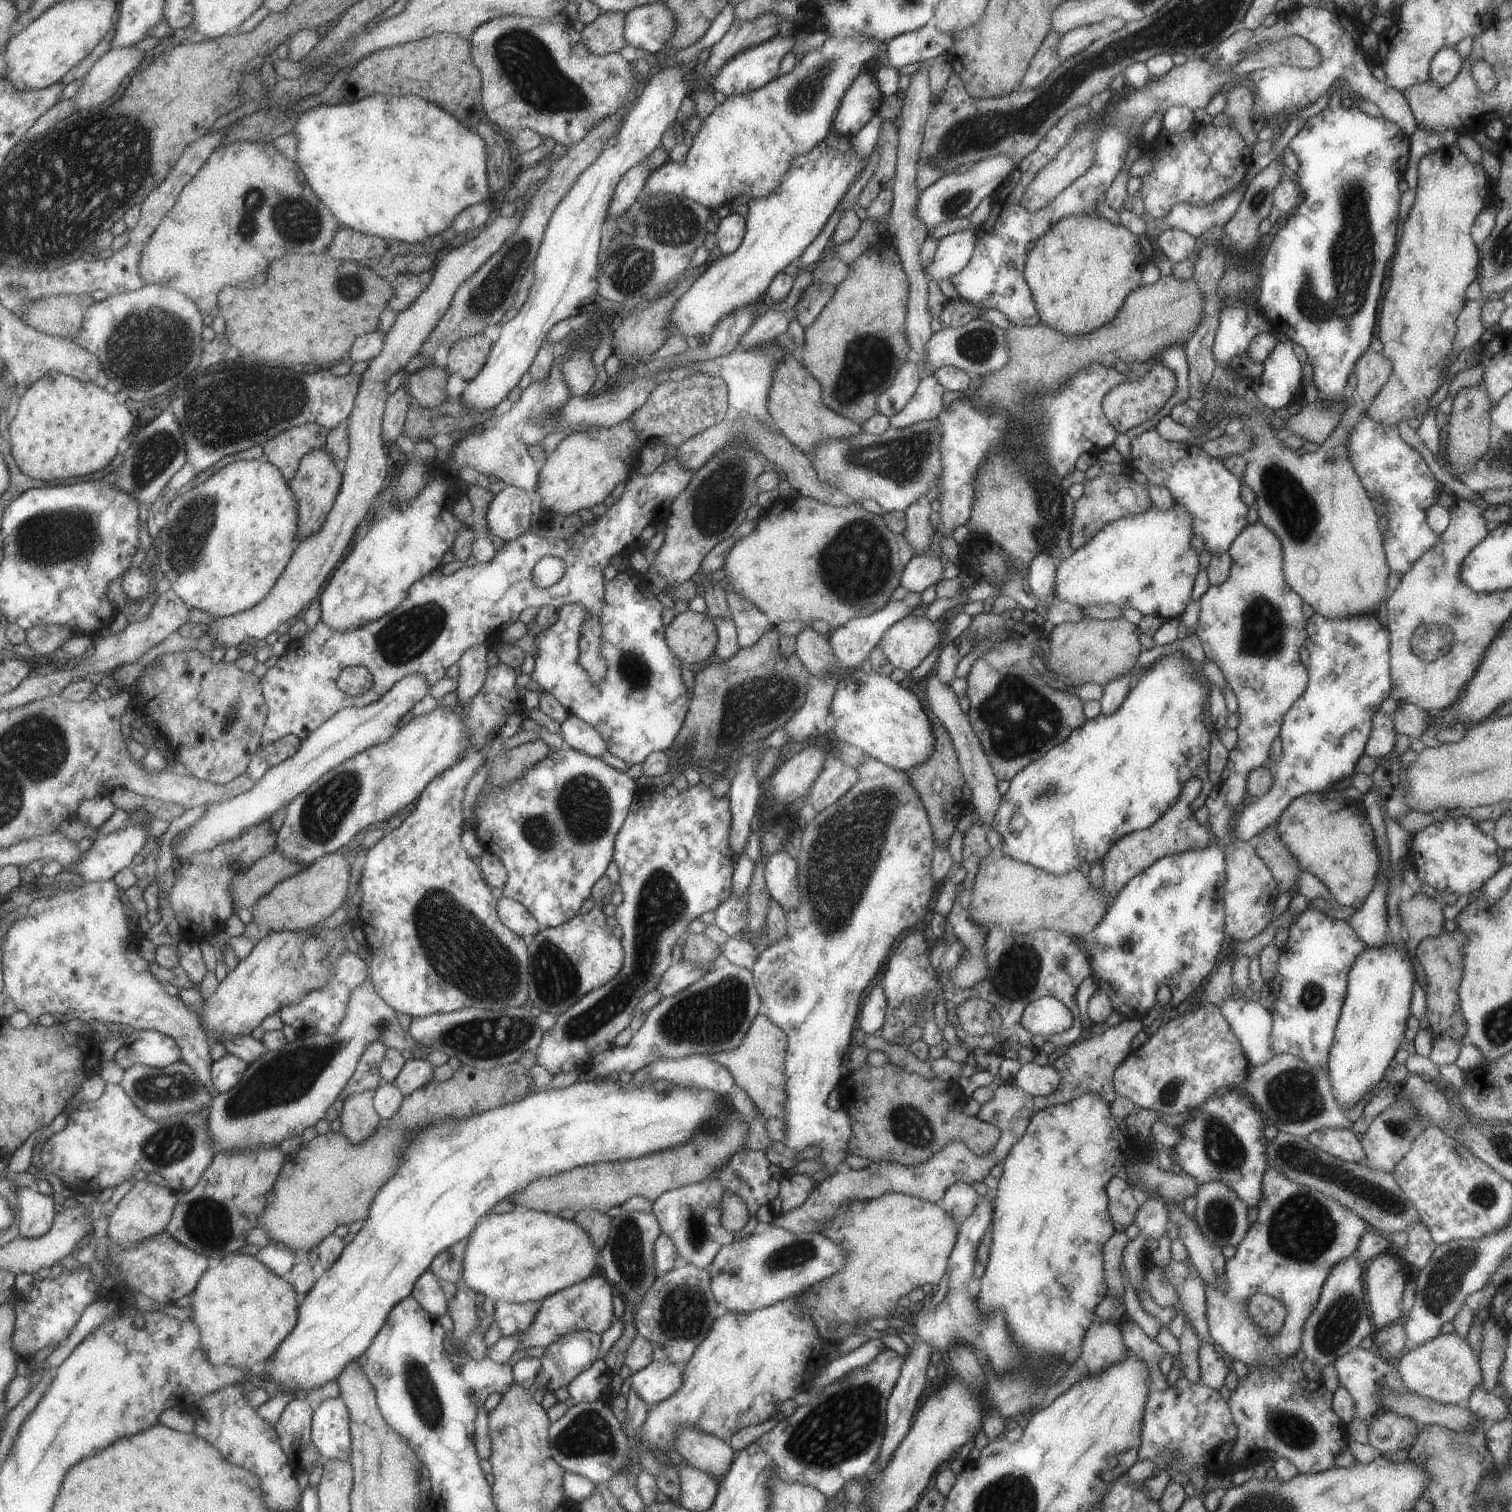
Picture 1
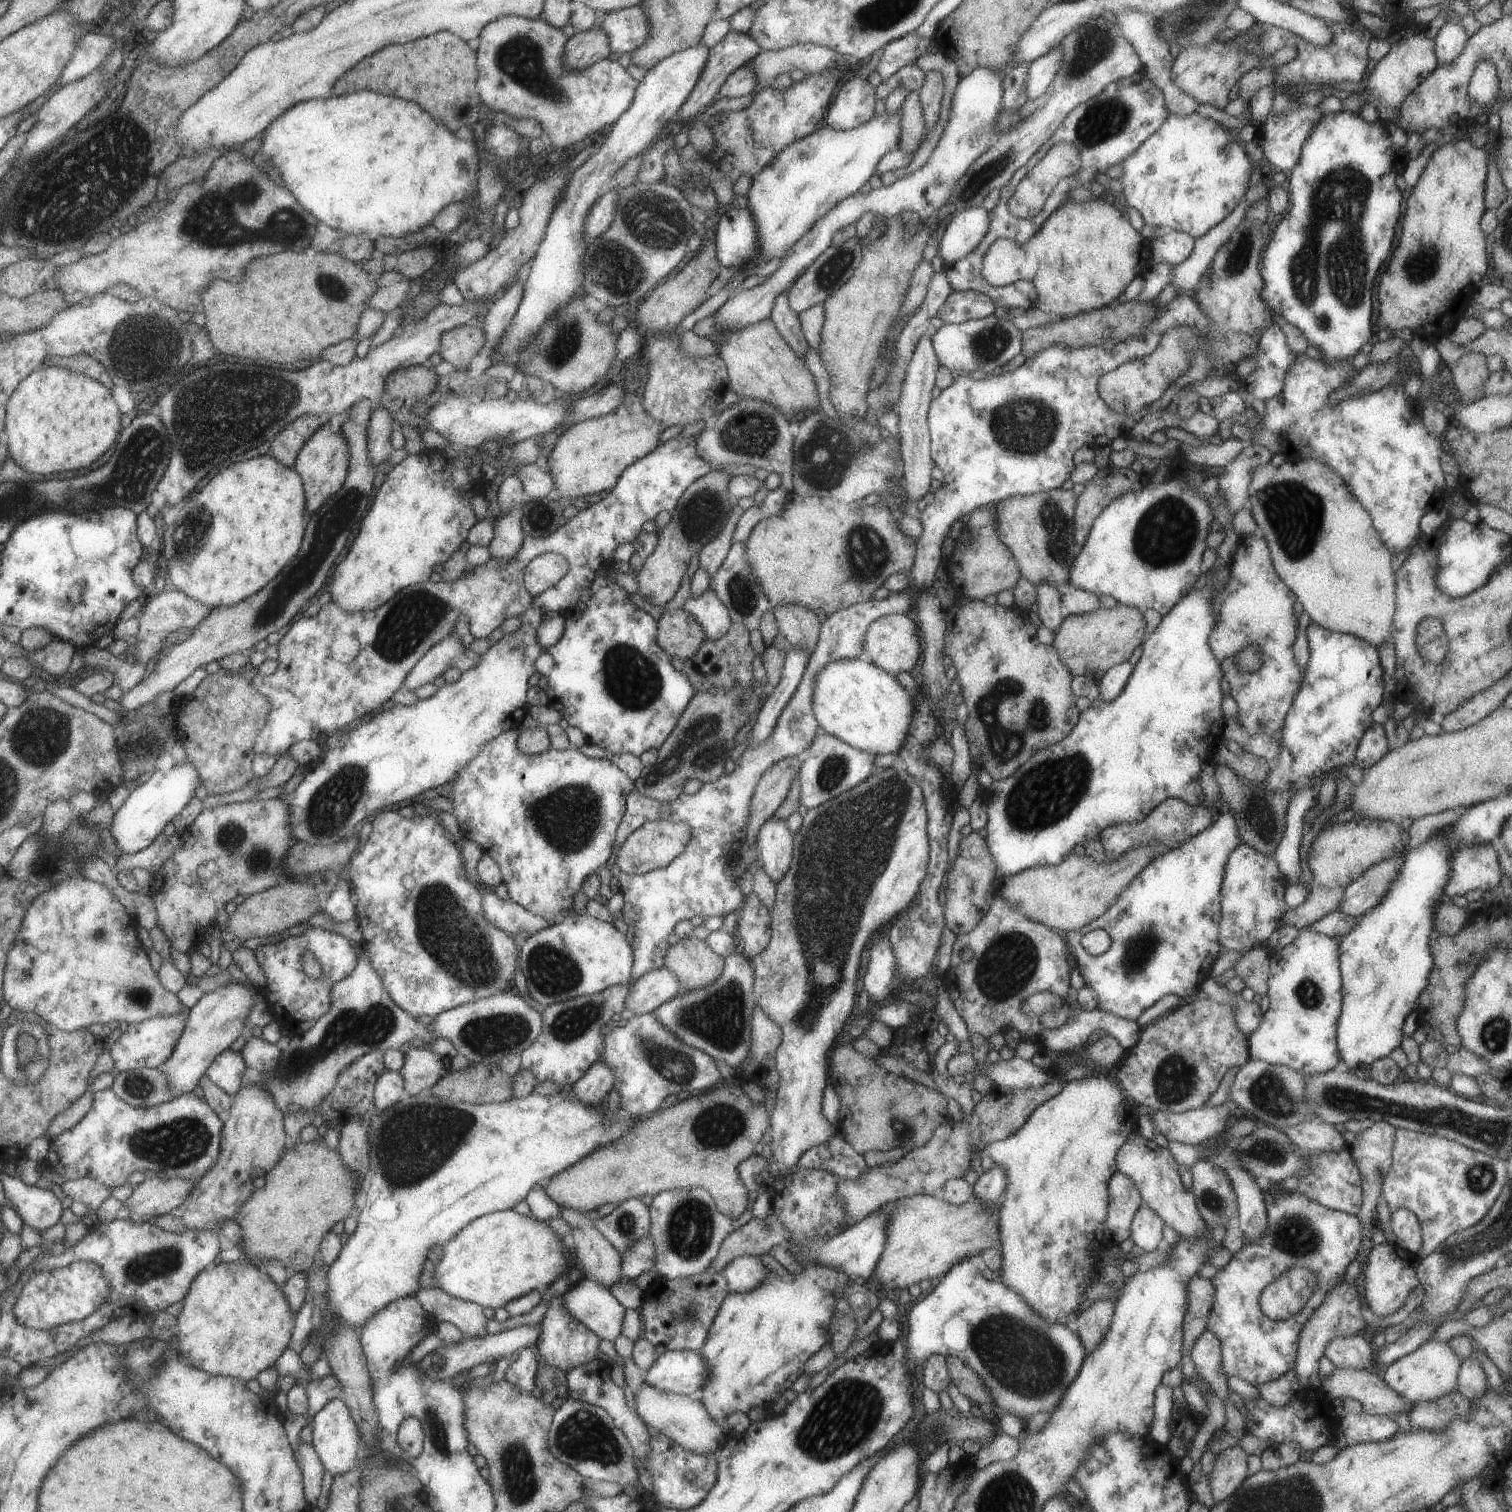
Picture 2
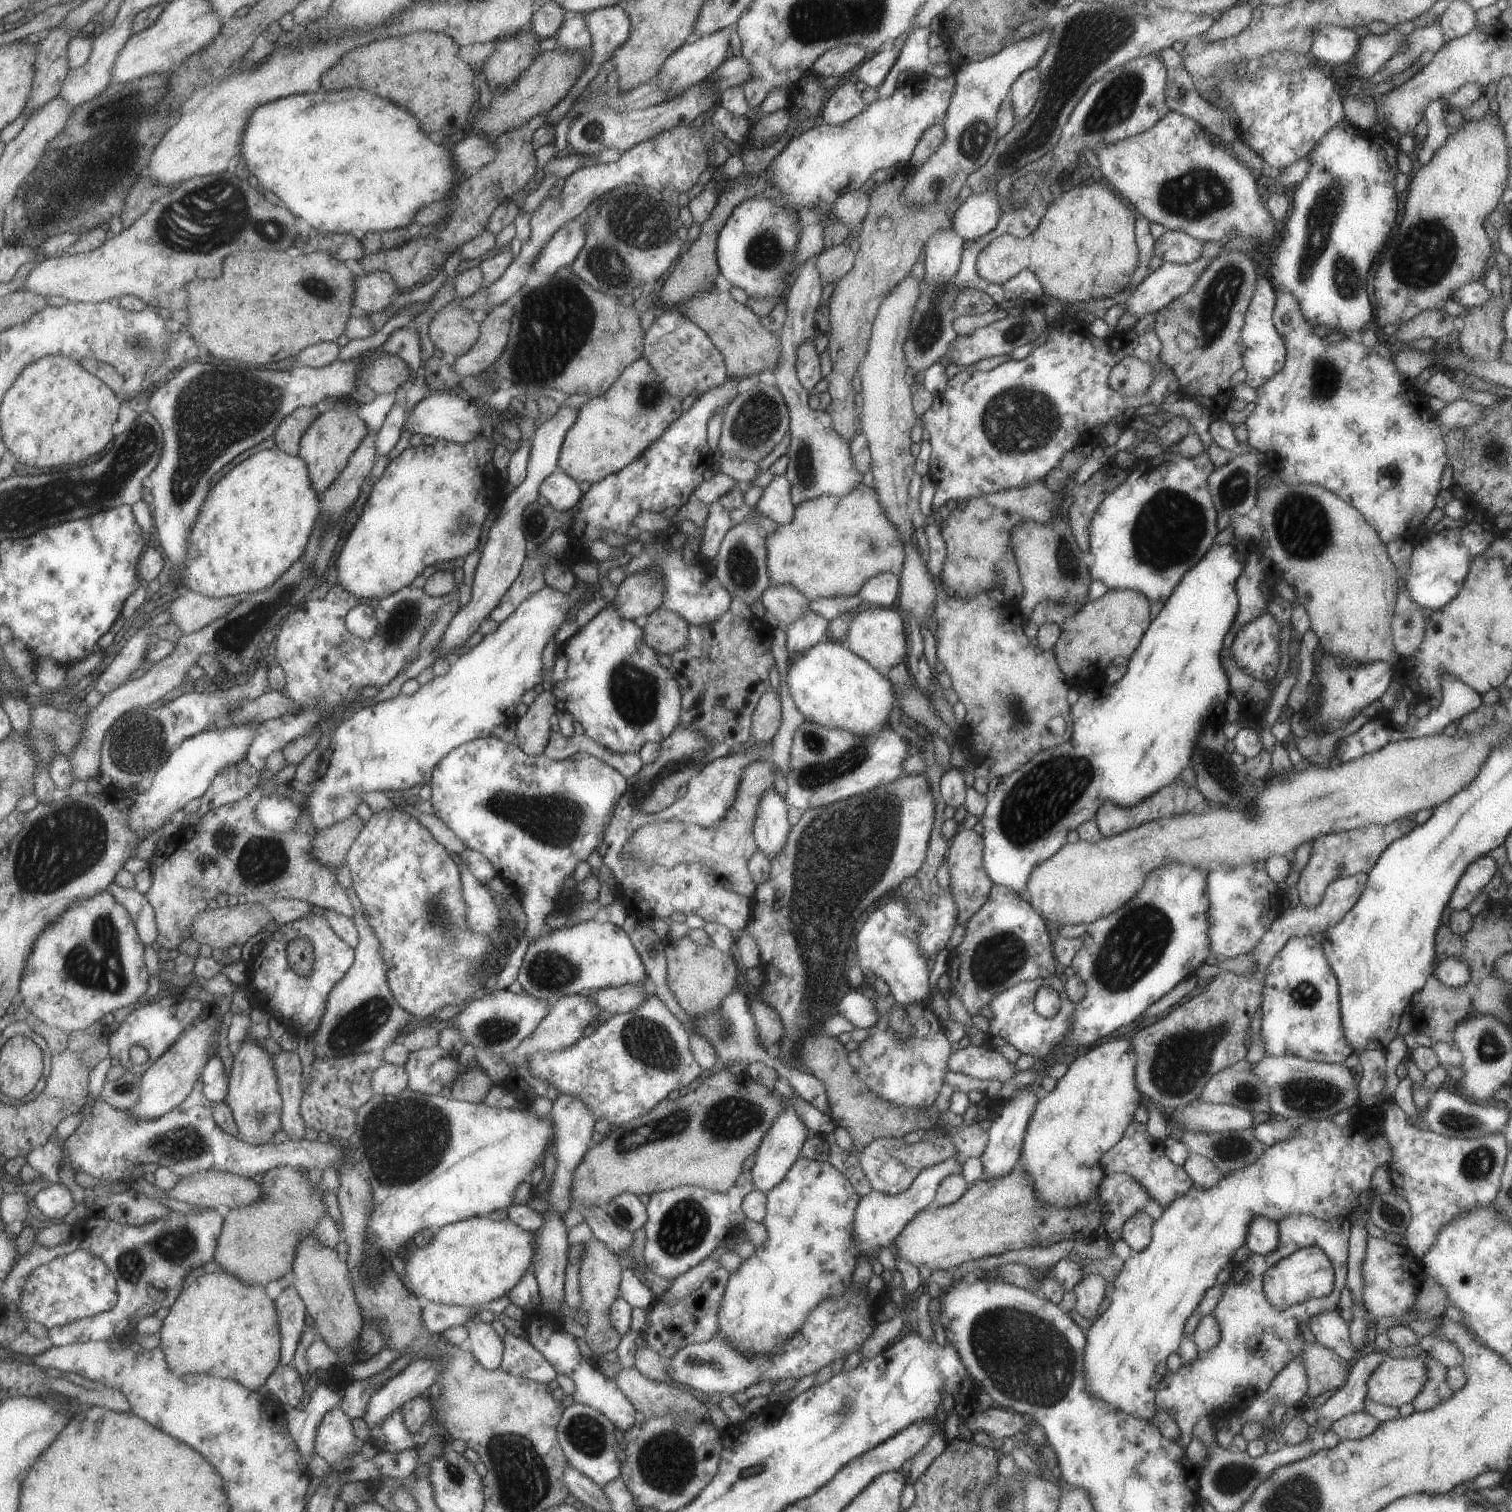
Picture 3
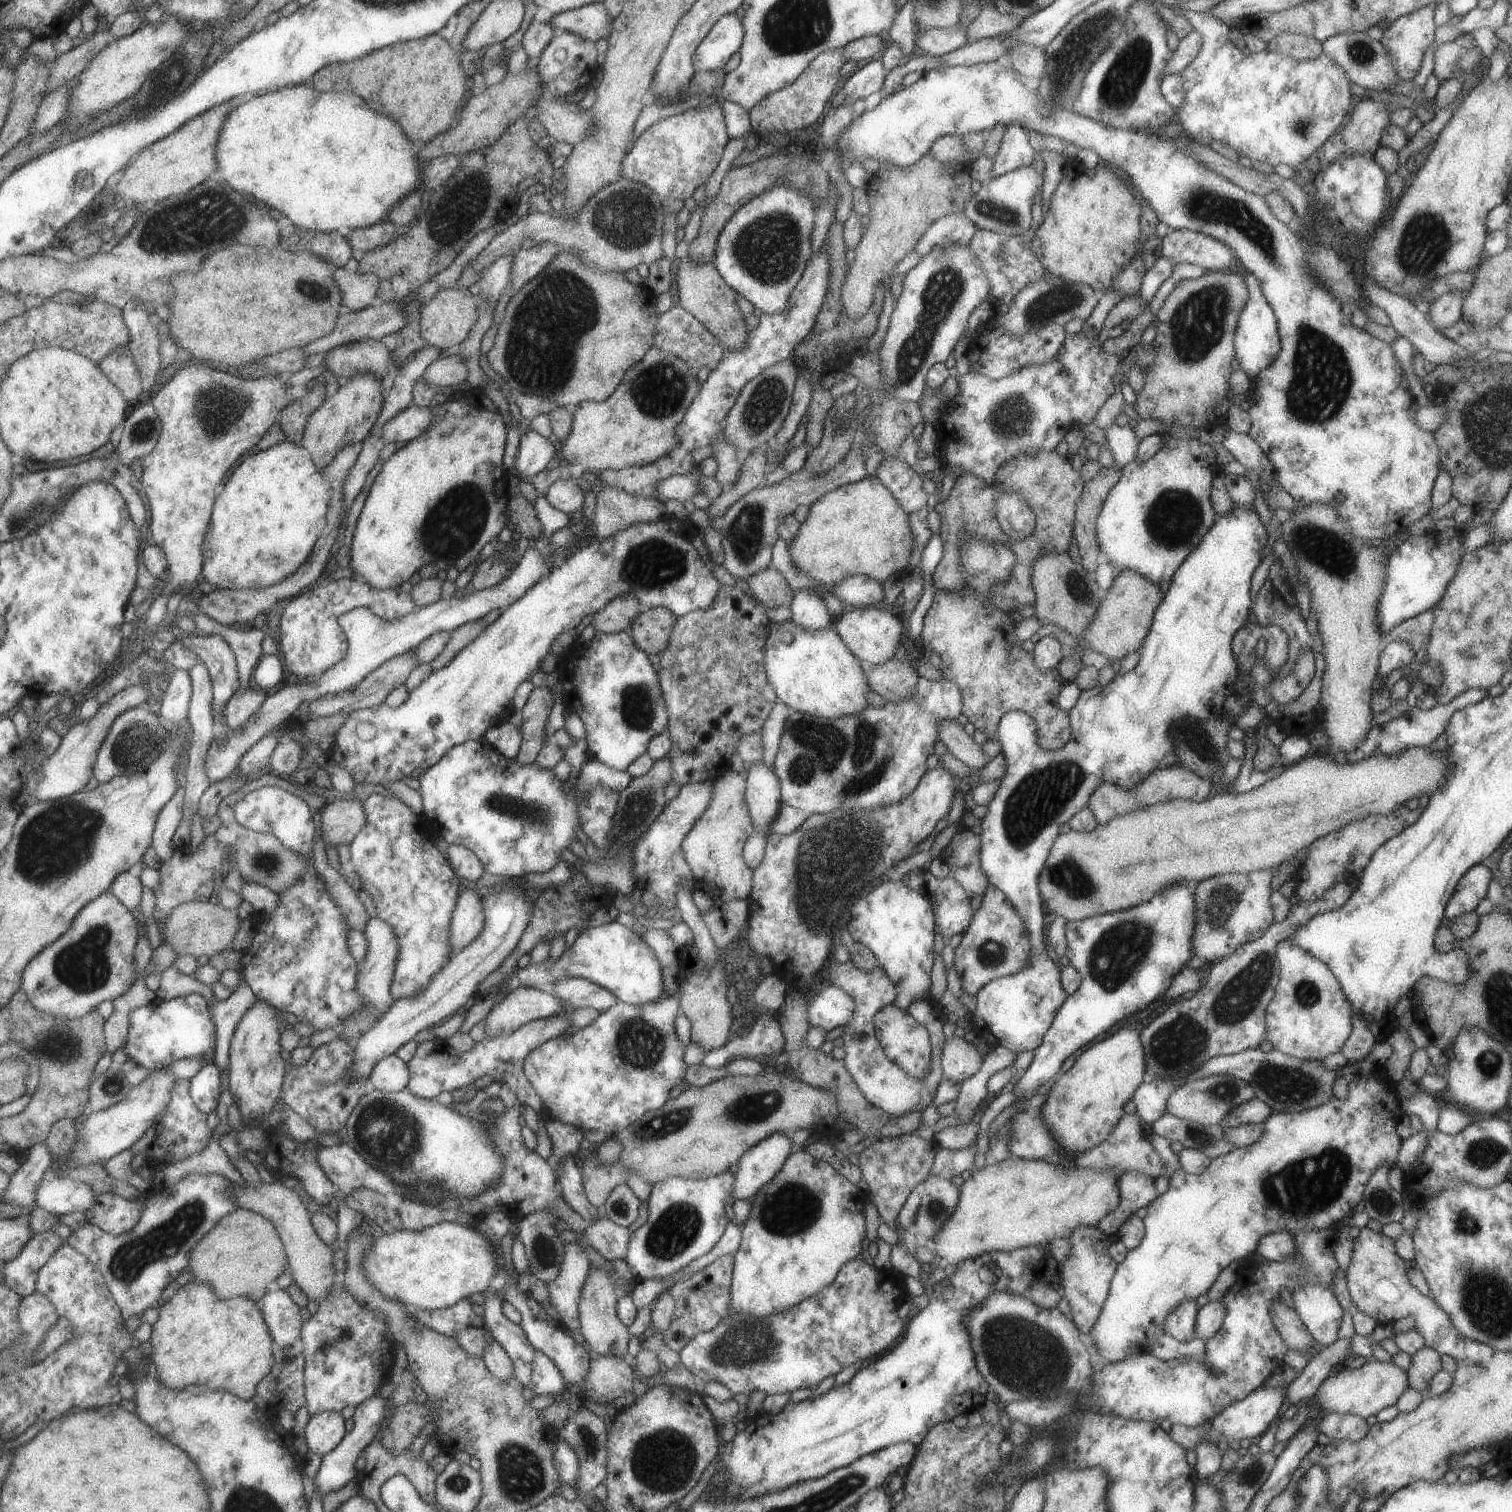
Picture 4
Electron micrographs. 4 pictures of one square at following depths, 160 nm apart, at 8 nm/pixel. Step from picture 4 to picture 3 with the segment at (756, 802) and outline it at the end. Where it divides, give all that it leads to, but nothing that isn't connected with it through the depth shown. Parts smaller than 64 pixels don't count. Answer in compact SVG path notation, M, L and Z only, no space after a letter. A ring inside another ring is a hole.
M773 787L759 799L752 830L753 840L768 859L774 857L785 844L791 828L788 807L789 804Z

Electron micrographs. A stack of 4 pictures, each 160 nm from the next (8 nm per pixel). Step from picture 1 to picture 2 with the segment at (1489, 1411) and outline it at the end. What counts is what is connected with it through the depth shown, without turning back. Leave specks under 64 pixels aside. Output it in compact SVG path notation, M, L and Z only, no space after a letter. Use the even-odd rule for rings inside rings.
M1473 1352L1462 1360L1456 1380L1456 1390L1469 1402L1478 1401L1488 1391L1484 1370Z

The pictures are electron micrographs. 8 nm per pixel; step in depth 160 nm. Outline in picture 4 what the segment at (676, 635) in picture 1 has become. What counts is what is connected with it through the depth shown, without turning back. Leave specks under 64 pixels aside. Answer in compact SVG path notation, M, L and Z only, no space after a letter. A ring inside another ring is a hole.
M650 607L649 610L637 614L628 633L633 644L645 654L659 653L665 650L676 617L664 607Z

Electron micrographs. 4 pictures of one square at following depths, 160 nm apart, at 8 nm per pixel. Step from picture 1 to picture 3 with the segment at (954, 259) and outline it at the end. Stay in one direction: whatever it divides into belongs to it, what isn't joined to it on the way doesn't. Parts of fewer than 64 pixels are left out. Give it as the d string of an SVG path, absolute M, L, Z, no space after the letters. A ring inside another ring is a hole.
M987 191L981 194L971 193L954 212L951 229L964 241L973 241L974 239L978 239L981 235L988 233L997 224L998 214L1003 209L1008 209L1008 207L1006 207L1006 205L1002 207L998 204L997 193L994 196L993 194L987 194Z

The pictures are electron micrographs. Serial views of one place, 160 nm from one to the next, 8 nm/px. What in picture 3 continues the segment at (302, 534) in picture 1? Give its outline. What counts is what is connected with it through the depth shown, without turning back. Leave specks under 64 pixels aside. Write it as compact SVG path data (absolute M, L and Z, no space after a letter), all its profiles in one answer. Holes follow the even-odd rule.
M352 400L342 401L341 404L339 409L322 408L298 442L297 457L305 463L311 488L318 496L339 476L341 469L348 463L348 458L368 431L365 423L356 415L358 406Z

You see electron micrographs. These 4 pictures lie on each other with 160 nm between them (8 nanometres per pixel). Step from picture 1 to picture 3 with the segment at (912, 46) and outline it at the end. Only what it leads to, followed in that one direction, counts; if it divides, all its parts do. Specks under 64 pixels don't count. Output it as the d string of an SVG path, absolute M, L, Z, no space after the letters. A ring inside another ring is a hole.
M892 45L891 48L886 47L884 50L880 50L872 58L865 59L863 64L856 70L855 74L858 80L863 81L866 86L871 88L884 85L884 78L897 60L899 53L900 50Z

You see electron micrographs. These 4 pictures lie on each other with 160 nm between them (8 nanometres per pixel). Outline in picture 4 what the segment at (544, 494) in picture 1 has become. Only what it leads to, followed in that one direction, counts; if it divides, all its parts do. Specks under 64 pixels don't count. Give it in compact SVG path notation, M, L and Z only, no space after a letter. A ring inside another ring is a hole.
M650 347L641 361L629 368L624 380L615 388L611 397L602 402L581 402L572 409L573 422L567 438L562 442L563 458L568 464L579 464L585 468L585 476L590 478L605 470L620 470L626 467L639 467L665 456L679 440L675 436L675 426L681 424L691 402L700 390L696 374L679 356Z

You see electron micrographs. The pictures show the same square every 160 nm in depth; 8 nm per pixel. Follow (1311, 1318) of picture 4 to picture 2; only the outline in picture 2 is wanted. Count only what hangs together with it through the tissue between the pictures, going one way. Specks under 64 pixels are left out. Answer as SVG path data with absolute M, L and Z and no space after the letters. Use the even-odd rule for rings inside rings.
M1364 1334L1330 1340L1325 1345L1324 1356L1334 1364L1336 1369L1374 1370L1371 1340Z

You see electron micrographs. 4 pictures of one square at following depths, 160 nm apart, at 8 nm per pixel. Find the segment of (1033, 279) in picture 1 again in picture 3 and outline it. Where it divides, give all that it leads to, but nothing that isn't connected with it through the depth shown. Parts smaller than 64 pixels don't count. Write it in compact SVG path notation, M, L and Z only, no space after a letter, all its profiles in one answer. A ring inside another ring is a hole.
M1107 183L1076 185L1053 199L1041 217L1037 228L1024 239L1011 235L999 235L989 241L977 255L975 272L987 282L1000 285L1018 272L1031 271L1042 286L1044 294L1059 300L1062 305L1073 305L1094 298L1112 298L1130 282L1130 276L1138 261L1138 248L1134 239L1135 212L1123 204Z

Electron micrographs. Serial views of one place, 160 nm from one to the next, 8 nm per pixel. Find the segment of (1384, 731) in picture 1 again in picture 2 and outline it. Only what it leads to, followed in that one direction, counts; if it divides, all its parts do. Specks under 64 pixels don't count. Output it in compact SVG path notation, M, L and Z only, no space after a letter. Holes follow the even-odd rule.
M1371 723L1357 743L1353 766L1366 769L1387 752L1387 740L1381 723Z

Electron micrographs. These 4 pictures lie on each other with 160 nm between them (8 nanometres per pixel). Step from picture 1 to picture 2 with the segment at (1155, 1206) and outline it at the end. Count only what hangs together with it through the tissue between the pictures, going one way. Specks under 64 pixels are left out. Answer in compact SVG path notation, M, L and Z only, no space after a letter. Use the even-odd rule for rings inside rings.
M1143 1202L1133 1215L1129 1238L1145 1253L1155 1250L1162 1239L1161 1228L1164 1225L1159 1215Z

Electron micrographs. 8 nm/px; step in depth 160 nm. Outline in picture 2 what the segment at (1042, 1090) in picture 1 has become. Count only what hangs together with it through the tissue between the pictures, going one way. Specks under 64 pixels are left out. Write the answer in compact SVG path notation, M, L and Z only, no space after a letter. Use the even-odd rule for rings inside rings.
M1018 1056L1006 1061L999 1060L995 1066L991 1066L986 1060L980 1072L986 1072L997 1086L1016 1089L1039 1088L1051 1077L1050 1072Z

